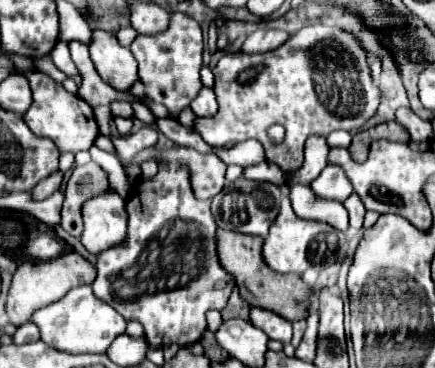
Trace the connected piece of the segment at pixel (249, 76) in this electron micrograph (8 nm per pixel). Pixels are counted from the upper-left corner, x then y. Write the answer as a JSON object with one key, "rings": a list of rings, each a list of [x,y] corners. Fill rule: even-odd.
{"rings":[[[312,25],[300,29],[292,35],[284,45],[260,55],[232,53],[224,55],[214,67],[214,93],[218,99],[218,113],[208,119],[196,119],[196,131],[200,137],[214,147],[224,147],[230,141],[246,141],[256,139],[264,145],[266,159],[276,163],[284,173],[294,173],[304,163],[304,143],[310,135],[330,135],[336,129],[344,129],[350,133],[360,131],[368,117],[374,115],[378,107],[380,91],[370,77],[370,67],[366,53],[356,43],[354,35],[326,25]],[[282,125],[286,129],[286,137],[282,143],[272,143],[268,137],[268,127]]]}

